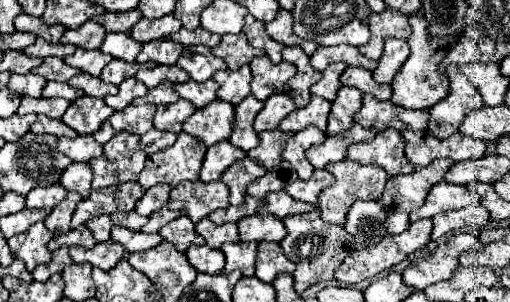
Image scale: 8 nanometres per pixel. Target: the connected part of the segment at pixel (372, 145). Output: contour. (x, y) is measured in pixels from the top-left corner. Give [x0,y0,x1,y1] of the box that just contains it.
[349,129,415,177]

